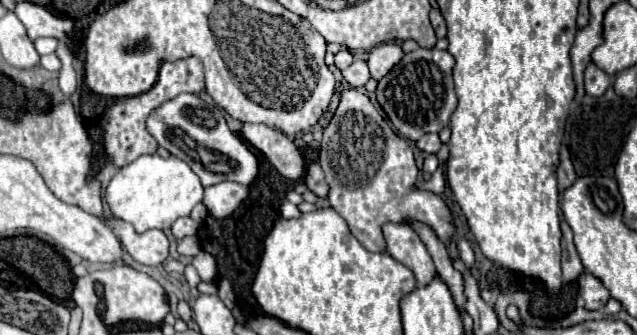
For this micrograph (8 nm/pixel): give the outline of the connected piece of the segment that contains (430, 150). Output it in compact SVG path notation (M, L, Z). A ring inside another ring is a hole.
M424 134L424 136L416 142L416 146L418 146L422 152L426 152L426 154L438 154L442 142L440 142L438 134Z

